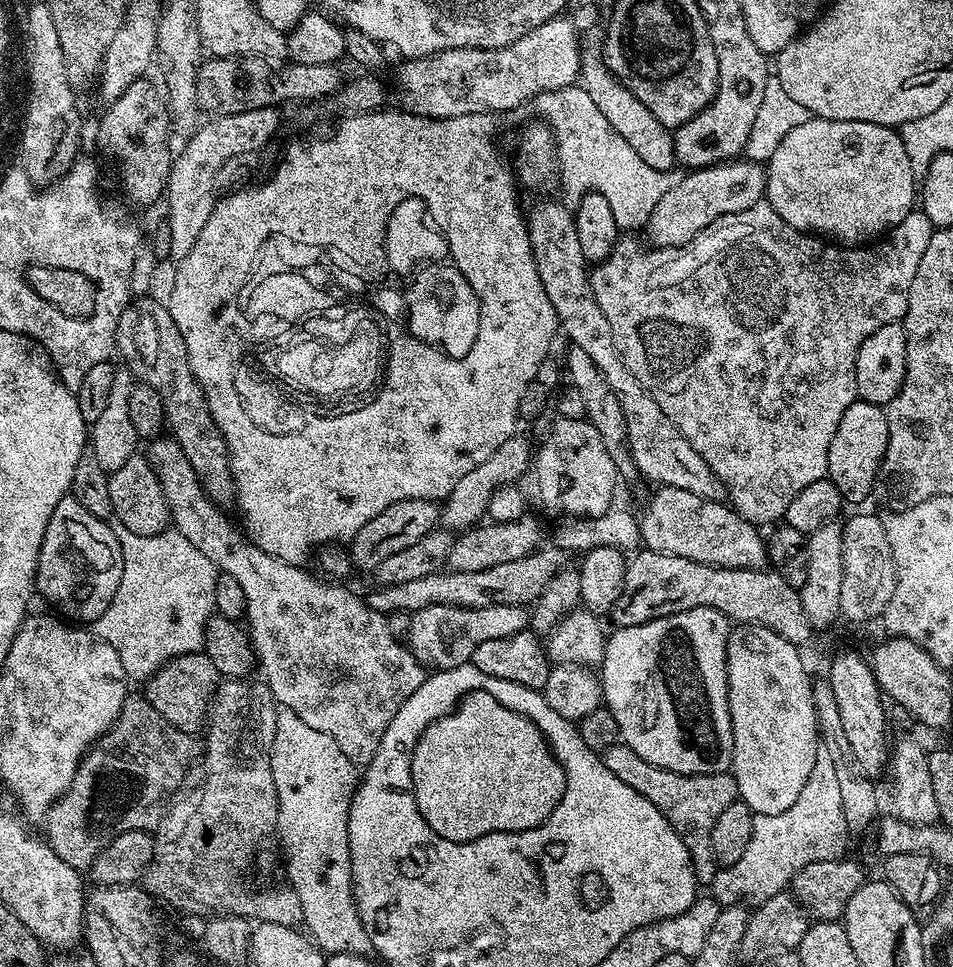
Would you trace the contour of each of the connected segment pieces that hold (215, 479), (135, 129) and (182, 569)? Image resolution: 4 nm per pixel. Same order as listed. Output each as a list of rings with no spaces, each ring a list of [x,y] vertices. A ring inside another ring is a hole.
[[[143,295],[133,299],[124,307],[118,318],[115,351],[118,356],[124,359],[123,367],[131,372],[139,383],[150,386],[161,398],[167,427],[172,427],[170,434],[173,439],[180,443],[186,458],[190,458],[190,466],[194,466],[194,474],[198,474],[208,499],[219,506],[231,505],[236,498],[236,483],[232,477],[232,462],[228,459],[226,438],[220,432],[220,427],[214,422],[202,386],[190,370],[190,358],[186,354],[186,342],[182,338],[182,334],[178,334],[178,326],[174,326],[174,318],[170,314],[167,303],[160,301],[159,304],[158,301],[151,300],[151,298],[151,295]]]
[[[148,78],[131,83],[129,87],[104,109],[104,117],[96,128],[96,144],[104,156],[109,156],[116,163],[116,172],[124,183],[124,188],[136,200],[144,204],[161,203],[165,195],[165,188],[170,178],[171,166],[174,157],[174,148],[168,145],[170,141],[170,115],[165,93],[155,88]]]
[[[117,527],[116,537],[122,550],[124,565],[122,578],[110,606],[96,620],[91,621],[90,631],[102,642],[108,642],[122,658],[122,670],[129,681],[147,682],[166,662],[176,656],[199,652],[204,646],[204,631],[208,620],[216,612],[215,582],[218,569],[210,558],[195,555],[175,530],[165,530],[157,536],[139,536],[128,528]]]

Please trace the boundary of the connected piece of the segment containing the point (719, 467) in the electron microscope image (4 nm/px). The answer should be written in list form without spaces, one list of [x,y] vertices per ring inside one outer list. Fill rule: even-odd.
[[[761,202],[750,206],[750,210],[742,210],[738,214],[715,220],[702,230],[702,234],[677,248],[654,248],[643,243],[640,245],[636,240],[622,238],[614,246],[610,258],[591,269],[592,289],[594,298],[598,298],[598,306],[602,306],[602,314],[606,314],[606,322],[610,322],[610,330],[614,334],[614,342],[624,359],[624,365],[656,399],[658,406],[662,406],[666,418],[674,422],[674,426],[686,437],[690,446],[698,450],[698,454],[702,454],[716,479],[723,482],[731,507],[751,524],[772,526],[783,521],[786,506],[790,506],[790,501],[801,490],[806,490],[810,482],[818,482],[827,477],[830,438],[834,438],[834,430],[838,430],[842,414],[858,398],[858,350],[862,342],[866,342],[866,338],[874,334],[874,330],[882,330],[882,326],[903,321],[908,309],[910,286],[914,283],[914,274],[918,274],[918,262],[922,262],[922,254],[926,254],[926,246],[930,246],[933,231],[930,218],[926,218],[922,210],[914,210],[909,216],[902,218],[902,222],[898,222],[898,226],[891,229],[879,242],[872,242],[867,246],[841,246],[819,235],[808,236],[812,234],[790,226],[790,222],[783,220],[768,203]]]

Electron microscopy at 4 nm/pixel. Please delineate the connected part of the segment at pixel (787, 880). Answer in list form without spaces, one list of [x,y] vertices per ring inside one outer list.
[[[817,762],[812,771],[812,778],[806,782],[806,786],[802,786],[802,794],[798,794],[798,799],[794,801],[794,806],[790,806],[790,810],[782,810],[782,814],[770,814],[769,816],[757,816],[753,815],[752,821],[754,822],[754,834],[750,834],[750,843],[746,846],[746,850],[742,854],[742,858],[738,858],[738,862],[733,864],[725,864],[717,871],[716,876],[713,878],[710,885],[710,896],[717,901],[721,906],[727,906],[729,904],[743,905],[744,900],[752,900],[753,905],[766,902],[770,898],[774,898],[774,894],[785,891],[791,885],[793,877],[796,876],[797,870],[799,870],[804,864],[810,862],[818,862],[819,860],[838,860],[845,855],[845,848],[850,839],[850,833],[848,831],[848,823],[846,818],[842,814],[842,790],[838,790],[838,777],[834,774],[834,766],[827,762]]]

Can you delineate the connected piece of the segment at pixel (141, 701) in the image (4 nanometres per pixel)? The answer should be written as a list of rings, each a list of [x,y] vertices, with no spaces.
[[[130,694],[125,698],[120,717],[110,731],[85,752],[74,774],[74,782],[70,782],[66,791],[48,809],[46,839],[54,854],[58,854],[66,866],[88,870],[98,854],[102,854],[102,850],[114,842],[114,838],[130,830],[152,832],[159,828],[170,801],[181,791],[190,769],[201,755],[202,748],[196,739],[193,733],[170,726],[170,722],[166,722],[166,718],[162,718],[162,714],[158,714],[158,710],[154,710],[154,706],[150,706],[143,695]]]

